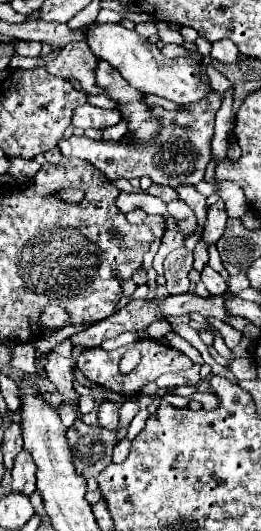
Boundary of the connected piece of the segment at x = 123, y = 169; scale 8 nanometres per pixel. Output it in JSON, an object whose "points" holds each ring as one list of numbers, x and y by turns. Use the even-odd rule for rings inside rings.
{"points":[[210,91,202,101,194,101,184,105,178,111,166,111,160,105,154,105,154,113,162,117,162,133,158,133,158,145,130,145,130,133,120,141,94,141,88,137,70,137,60,141,60,151,64,157,78,157,92,163,102,175,108,179,134,179,134,177,150,177,160,185,198,185,204,179,206,165,212,161,210,141,214,137,214,117,220,109,220,95]]}

